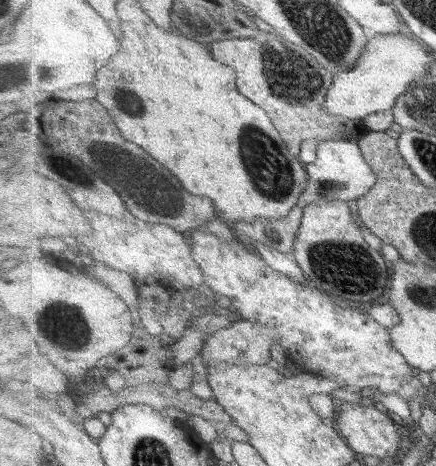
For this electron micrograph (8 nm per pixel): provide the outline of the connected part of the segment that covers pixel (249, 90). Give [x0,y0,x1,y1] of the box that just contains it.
[211,33,367,157]

